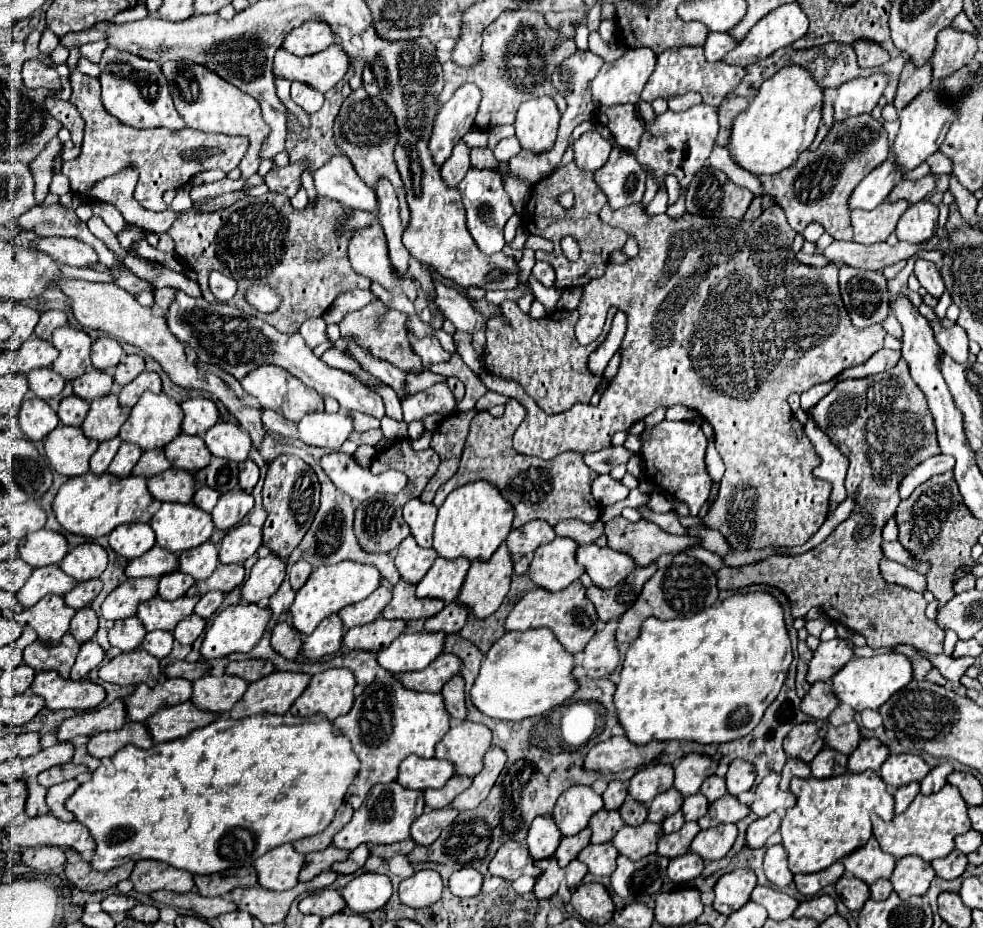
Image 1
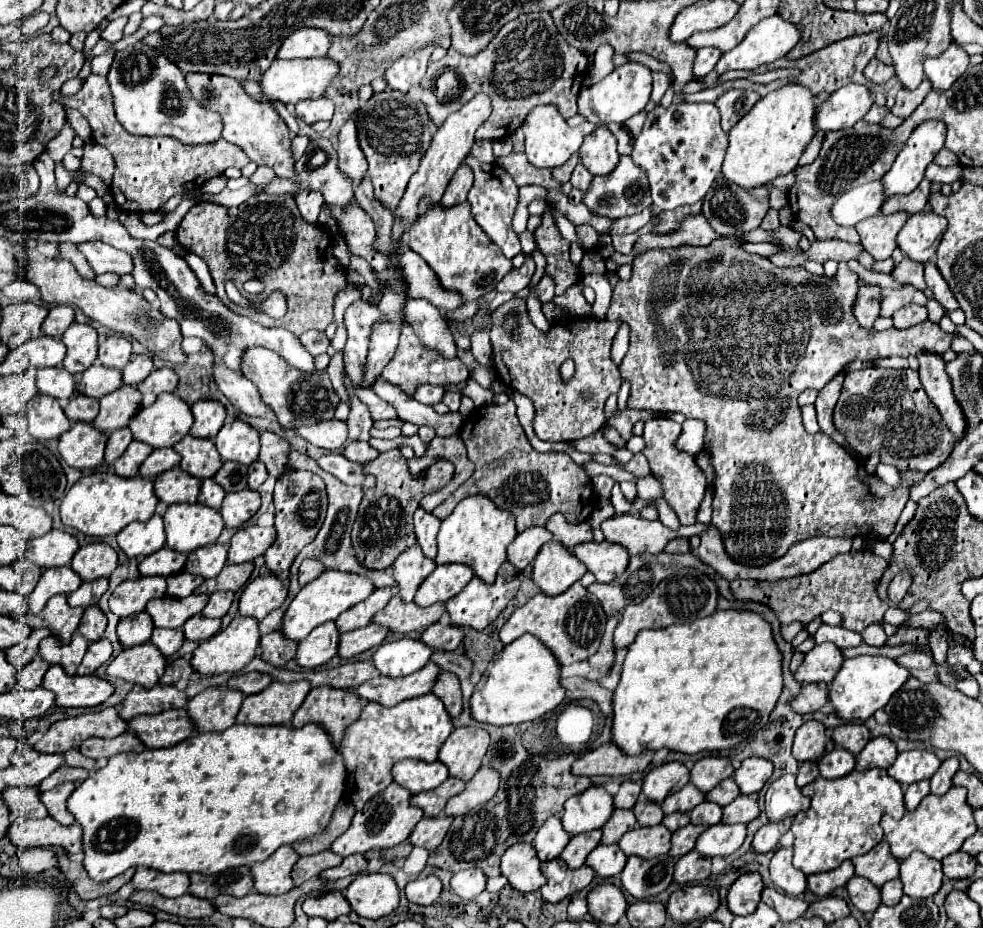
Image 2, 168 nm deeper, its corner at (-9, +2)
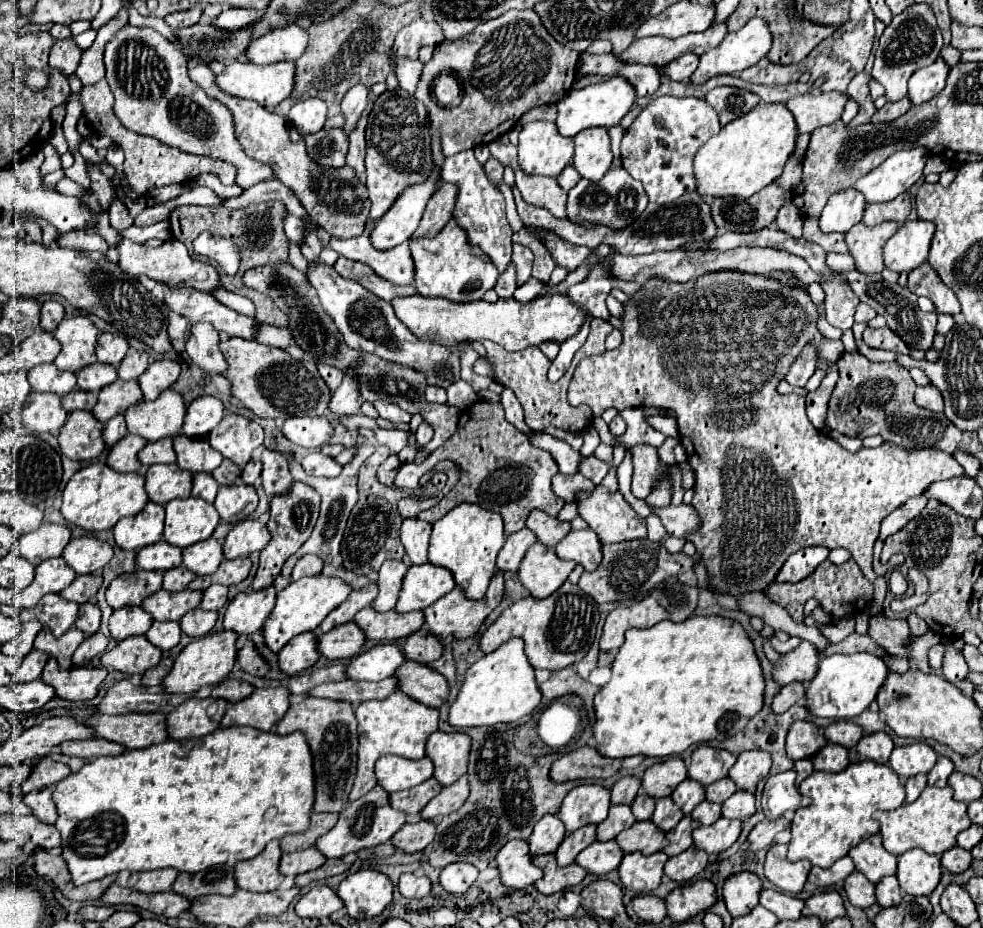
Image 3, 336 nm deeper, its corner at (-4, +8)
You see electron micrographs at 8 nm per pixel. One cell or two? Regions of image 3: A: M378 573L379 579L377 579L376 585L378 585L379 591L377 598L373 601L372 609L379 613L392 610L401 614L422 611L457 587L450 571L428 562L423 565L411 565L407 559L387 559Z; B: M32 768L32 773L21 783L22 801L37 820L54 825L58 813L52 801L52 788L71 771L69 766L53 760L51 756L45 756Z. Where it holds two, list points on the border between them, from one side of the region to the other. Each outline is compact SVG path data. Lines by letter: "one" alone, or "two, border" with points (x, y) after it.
A: two, border (411, 565), (402, 577), (402, 584), (398, 590), (393, 609)
B: two, border (51, 788), (47, 786), (37, 790), (30, 790), (23, 794)

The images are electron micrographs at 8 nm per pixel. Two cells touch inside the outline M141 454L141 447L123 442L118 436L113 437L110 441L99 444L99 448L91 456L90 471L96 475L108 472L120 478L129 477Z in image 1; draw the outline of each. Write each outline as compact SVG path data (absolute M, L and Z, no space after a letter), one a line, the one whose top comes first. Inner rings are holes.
M118 436L113 437L110 441L103 441L99 444L99 448L91 456L90 471L96 475L102 475L108 472L108 467L122 444L123 441Z
M123 442L108 467L108 473L120 478L131 476L133 467L141 458L141 454L143 454L141 447L134 443Z

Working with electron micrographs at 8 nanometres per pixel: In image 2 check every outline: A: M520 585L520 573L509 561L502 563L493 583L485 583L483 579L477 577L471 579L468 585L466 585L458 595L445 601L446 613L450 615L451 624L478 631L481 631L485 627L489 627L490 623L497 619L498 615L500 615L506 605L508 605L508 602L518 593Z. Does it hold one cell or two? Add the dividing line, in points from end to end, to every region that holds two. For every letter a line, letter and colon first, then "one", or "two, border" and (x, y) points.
A: one

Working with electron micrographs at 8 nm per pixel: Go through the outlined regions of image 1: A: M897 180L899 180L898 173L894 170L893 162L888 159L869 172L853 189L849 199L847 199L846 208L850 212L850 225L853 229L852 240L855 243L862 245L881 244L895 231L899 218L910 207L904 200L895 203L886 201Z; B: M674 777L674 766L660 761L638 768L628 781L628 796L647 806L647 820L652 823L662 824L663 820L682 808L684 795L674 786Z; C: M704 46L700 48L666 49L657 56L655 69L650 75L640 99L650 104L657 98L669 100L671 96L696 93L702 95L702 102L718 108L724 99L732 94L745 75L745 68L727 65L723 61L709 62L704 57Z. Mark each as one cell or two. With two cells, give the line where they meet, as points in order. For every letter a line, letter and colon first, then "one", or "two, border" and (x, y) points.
A: two, border (885, 200), (870, 210), (858, 208), (850, 212)
B: two, border (674, 786), (658, 794), (647, 806)
C: one

